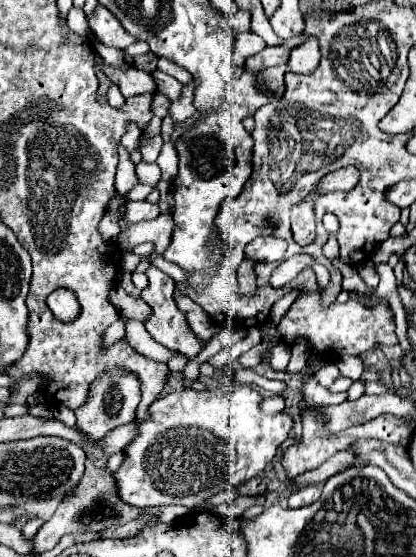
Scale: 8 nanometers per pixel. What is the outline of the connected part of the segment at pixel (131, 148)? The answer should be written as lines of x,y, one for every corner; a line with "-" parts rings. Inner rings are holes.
128,125
128,131
126,131
126,135
122,137
122,141
120,141
120,145
126,149
126,153
130,155
130,161
132,163
140,163
142,161
142,155
140,155
140,151
138,151
138,139
140,139
140,129
136,127
136,125

